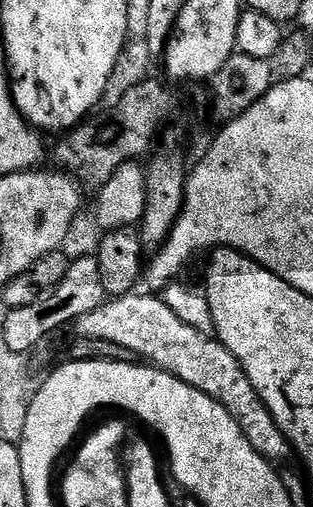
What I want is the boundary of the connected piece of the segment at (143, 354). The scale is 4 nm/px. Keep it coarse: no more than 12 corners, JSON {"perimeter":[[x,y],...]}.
{"perimeter":[[161,296],[80,315],[107,341],[216,399],[265,461],[291,456],[240,363]]}

